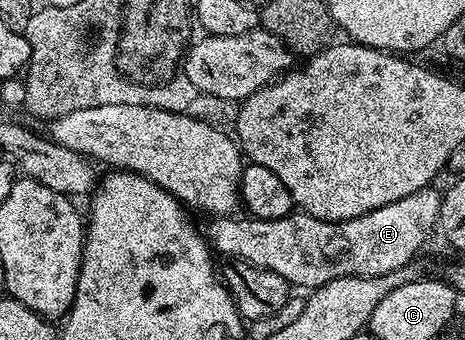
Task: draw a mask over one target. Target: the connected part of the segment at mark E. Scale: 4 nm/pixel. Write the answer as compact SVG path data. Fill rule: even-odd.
M427 188L343 222L320 220L301 212L292 212L280 220L218 216L212 221L210 234L208 230L208 241L219 255L242 258L260 268L280 272L291 287L315 288L338 277L384 276L404 268L423 253L422 245L439 225L441 208L442 194Z

